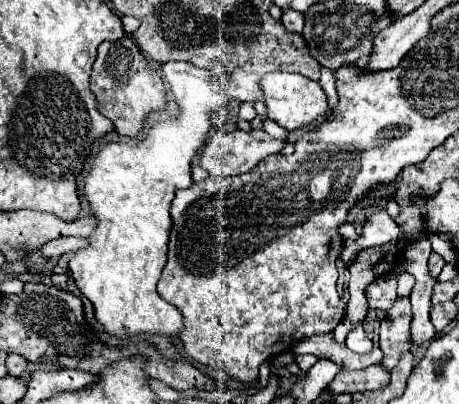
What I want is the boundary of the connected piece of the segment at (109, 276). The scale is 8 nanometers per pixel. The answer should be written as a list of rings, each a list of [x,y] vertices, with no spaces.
[[[166,62],[162,72],[180,106],[180,114],[174,120],[154,122],[140,142],[110,142],[102,146],[84,186],[98,226],[88,238],[90,246],[70,258],[70,272],[78,290],[90,298],[96,320],[116,338],[140,332],[176,338],[182,330],[178,308],[156,292],[172,228],[170,202],[178,188],[192,184],[190,162],[212,128],[214,110],[228,106],[228,98],[222,92],[226,80],[218,74],[190,62]]]

